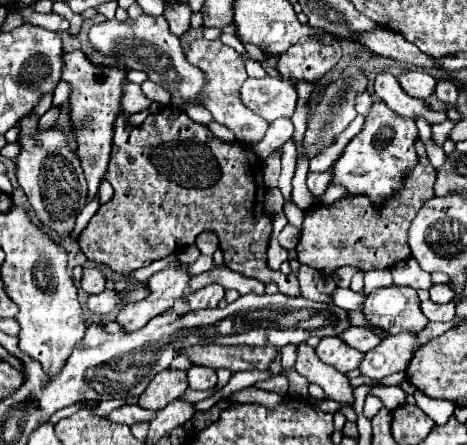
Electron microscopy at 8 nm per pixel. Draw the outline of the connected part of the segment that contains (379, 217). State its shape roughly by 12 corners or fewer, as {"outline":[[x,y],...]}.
{"outline":[[417,165],[379,213],[343,197],[307,215],[299,263],[323,273],[393,267],[433,197]]}

